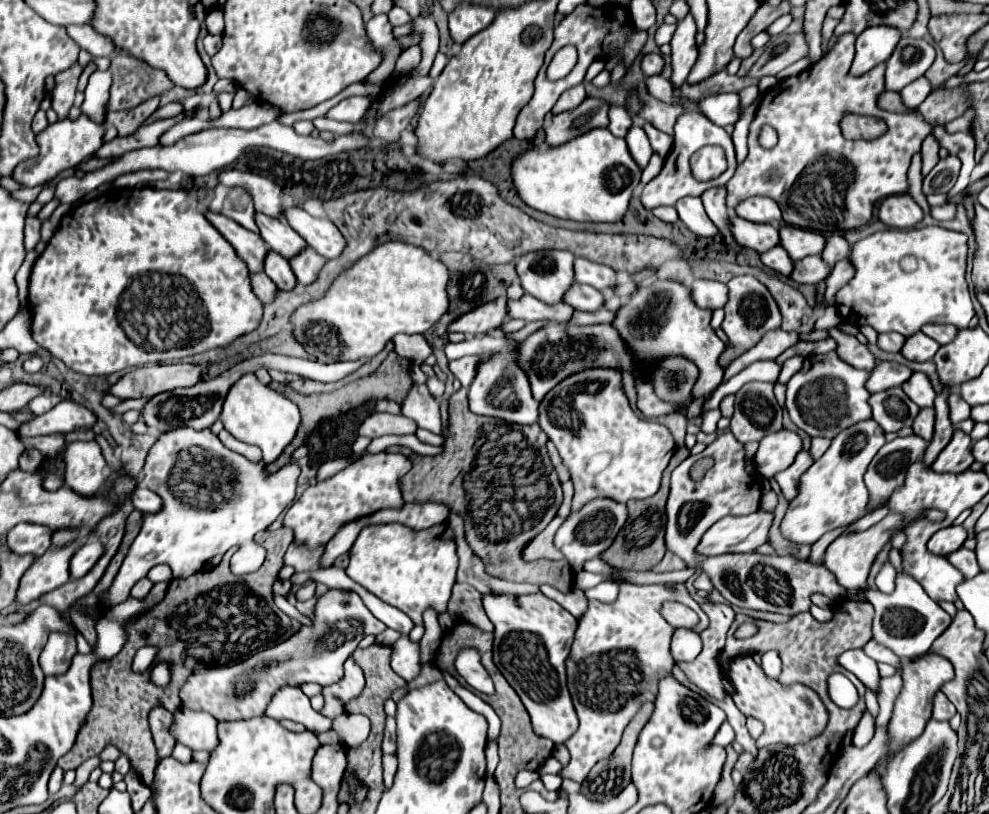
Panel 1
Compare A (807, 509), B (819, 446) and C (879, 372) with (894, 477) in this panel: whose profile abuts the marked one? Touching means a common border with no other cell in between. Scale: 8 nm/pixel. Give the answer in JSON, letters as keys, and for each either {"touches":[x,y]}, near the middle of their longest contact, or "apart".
{"A":{"touches":[865,473]},"B":"apart","C":"apart"}

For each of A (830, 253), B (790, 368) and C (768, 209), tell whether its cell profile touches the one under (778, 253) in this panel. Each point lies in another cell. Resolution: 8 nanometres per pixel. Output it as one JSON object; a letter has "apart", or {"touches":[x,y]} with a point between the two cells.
{"A":"apart","B":"apart","C":"apart"}

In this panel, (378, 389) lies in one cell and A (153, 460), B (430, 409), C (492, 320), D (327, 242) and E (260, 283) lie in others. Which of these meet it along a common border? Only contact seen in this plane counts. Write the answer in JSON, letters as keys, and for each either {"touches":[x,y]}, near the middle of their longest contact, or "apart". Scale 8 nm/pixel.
{"A":{"touches":[276,470]},"B":{"touches":[406,394]},"C":"apart","D":"apart","E":"apart"}

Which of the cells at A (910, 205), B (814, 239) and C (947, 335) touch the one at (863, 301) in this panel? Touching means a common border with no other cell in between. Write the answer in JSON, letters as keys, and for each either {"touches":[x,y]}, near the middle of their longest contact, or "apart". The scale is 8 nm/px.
{"A":{"touches":[905,228]},"B":"apart","C":{"touches":[940,323]}}

